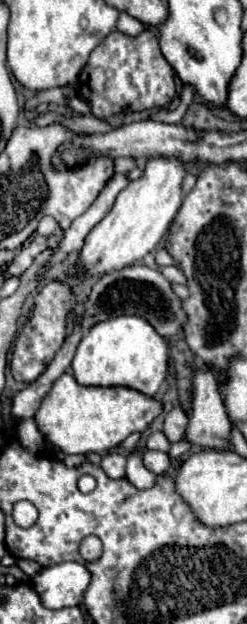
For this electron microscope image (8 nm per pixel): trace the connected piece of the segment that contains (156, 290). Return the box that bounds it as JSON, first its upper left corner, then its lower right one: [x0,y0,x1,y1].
[83,266,187,340]

